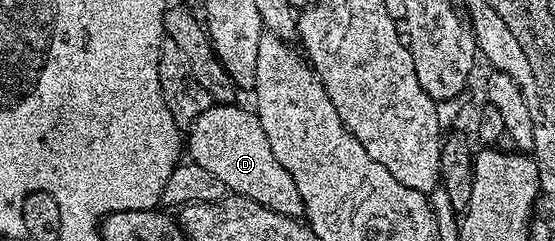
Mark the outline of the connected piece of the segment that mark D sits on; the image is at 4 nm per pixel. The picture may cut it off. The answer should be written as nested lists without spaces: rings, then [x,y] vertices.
[[[213,103],[187,130],[186,153],[192,156],[189,157],[191,164],[222,179],[225,190],[254,199],[254,203],[270,207],[270,211],[278,211],[278,215],[299,218],[303,214],[302,195],[298,195],[298,187],[294,179],[290,179],[290,171],[274,159],[270,139],[266,139],[266,131],[262,131],[262,123],[251,108],[243,109],[240,103]]]

